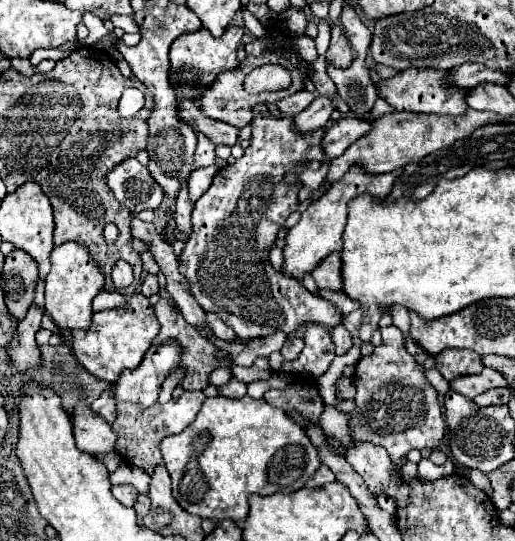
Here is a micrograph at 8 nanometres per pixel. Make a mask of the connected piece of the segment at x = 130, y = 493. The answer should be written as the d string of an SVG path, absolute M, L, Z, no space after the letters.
M114 485L112 487L112 495L124 505L124 507L132 507L136 497L138 497L138 491L132 487L132 485Z

